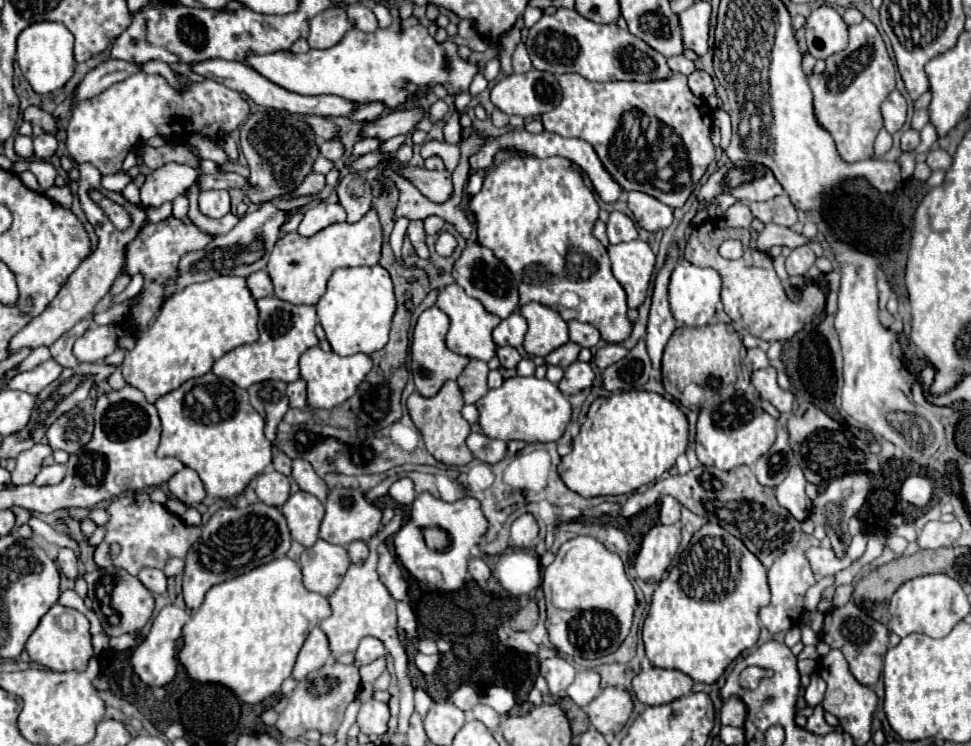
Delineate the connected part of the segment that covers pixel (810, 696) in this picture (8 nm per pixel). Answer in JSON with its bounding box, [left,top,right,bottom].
[805,675,825,707]

